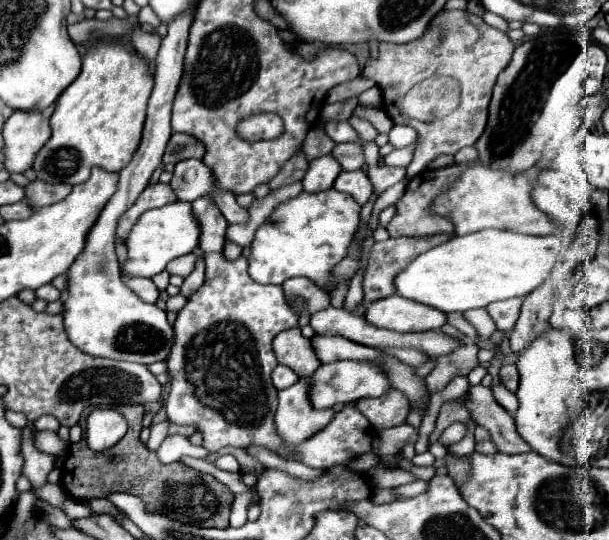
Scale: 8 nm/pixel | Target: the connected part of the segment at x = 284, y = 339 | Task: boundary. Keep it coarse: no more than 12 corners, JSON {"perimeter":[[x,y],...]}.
{"perimeter":[[300,329],[282,331],[272,345],[278,363],[312,375],[320,361]]}

